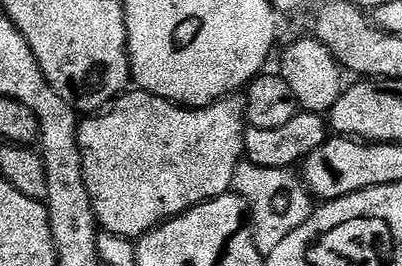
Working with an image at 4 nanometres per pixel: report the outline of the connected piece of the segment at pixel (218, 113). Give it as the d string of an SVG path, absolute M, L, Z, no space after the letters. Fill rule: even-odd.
M141 89L123 93L105 109L83 118L78 124L78 144L80 145L82 164L84 165L84 181L88 185L88 197L92 201L92 209L94 210L94 216L98 218L99 228L108 233L116 233L125 239L137 241L148 234L149 231L154 230L159 223L164 223L176 215L182 215L190 208L201 203L207 203L210 199L227 194L234 186L234 174L238 164L243 162L244 159L243 147L247 128L246 108L241 98L217 99L216 102L210 103L206 107L183 107L155 95L149 95L147 91Z

